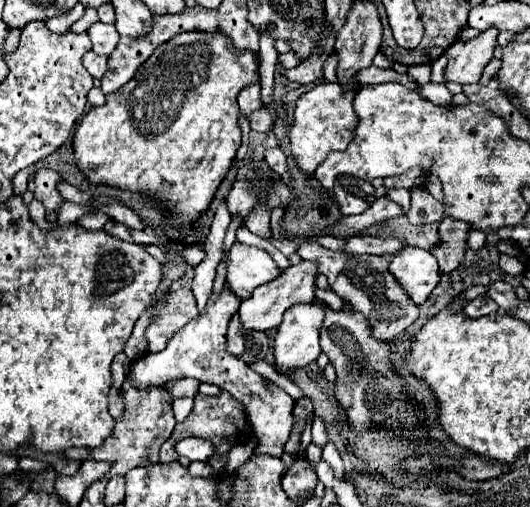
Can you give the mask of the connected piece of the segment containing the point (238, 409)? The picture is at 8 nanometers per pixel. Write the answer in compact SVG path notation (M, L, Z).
M221 393L217 397L195 397L195 405L193 411L189 413L189 417L183 423L175 425L175 431L171 435L171 441L167 441L161 447L161 463L171 463L177 459L177 453L173 449L173 443L185 439L185 437L201 437L213 443L215 447L215 455L227 455L235 445L245 443L247 439L253 437L253 429L251 423L247 423L247 411L243 409L243 405L239 405L229 393Z

